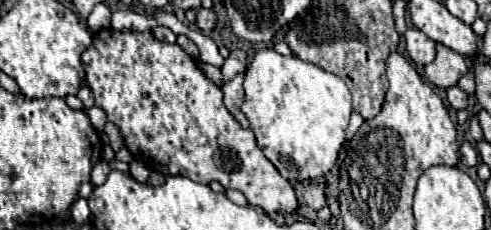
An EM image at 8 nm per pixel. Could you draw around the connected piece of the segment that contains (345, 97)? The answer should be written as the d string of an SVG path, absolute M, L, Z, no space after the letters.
M258 49L246 67L244 91L246 97L242 103L242 113L250 121L250 131L254 133L256 143L266 155L266 159L278 169L278 173L286 181L290 183L304 183L308 179L312 181L326 175L334 167L352 113L350 91L340 77L294 55L284 57L274 49Z

